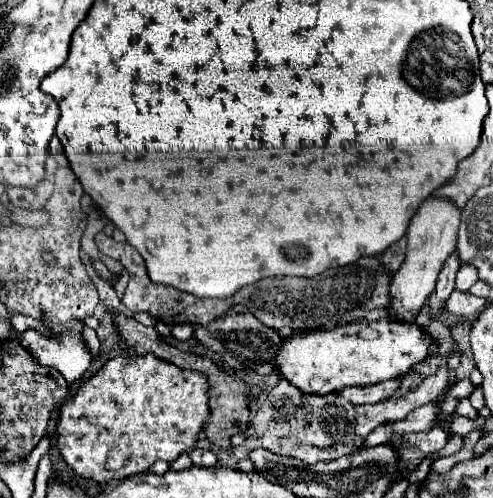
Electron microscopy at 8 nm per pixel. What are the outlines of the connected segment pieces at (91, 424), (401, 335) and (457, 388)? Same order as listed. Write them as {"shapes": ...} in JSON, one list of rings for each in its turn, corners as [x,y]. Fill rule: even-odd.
{"shapes":[[[[152,354],[146,356],[116,356],[108,360],[92,378],[82,382],[78,392],[62,404],[58,416],[58,450],[68,468],[82,480],[110,482],[122,480],[134,474],[148,472],[156,460],[174,462],[178,454],[196,446],[204,420],[208,418],[208,382],[206,376],[192,370],[180,370],[178,366],[158,360]]],[[[382,318],[376,322],[356,320],[346,326],[338,326],[334,330],[302,330],[294,332],[290,338],[284,338],[280,352],[270,360],[270,364],[278,370],[278,374],[288,380],[292,386],[306,394],[330,394],[338,392],[346,386],[368,386],[378,384],[390,378],[400,378],[412,370],[414,364],[422,362],[432,348],[432,340],[418,324],[410,322],[394,322],[392,318]]],[[[464,378],[460,382],[456,382],[450,392],[448,392],[448,398],[470,398],[470,394],[476,390],[476,386],[472,384],[470,378]]]]}

